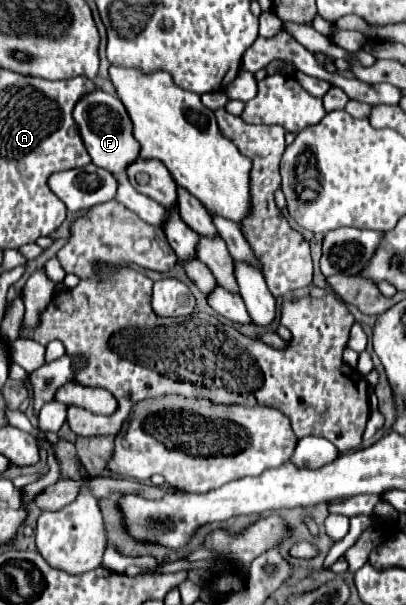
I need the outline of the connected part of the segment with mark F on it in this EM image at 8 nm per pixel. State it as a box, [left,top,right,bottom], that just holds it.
[74,90,140,174]

